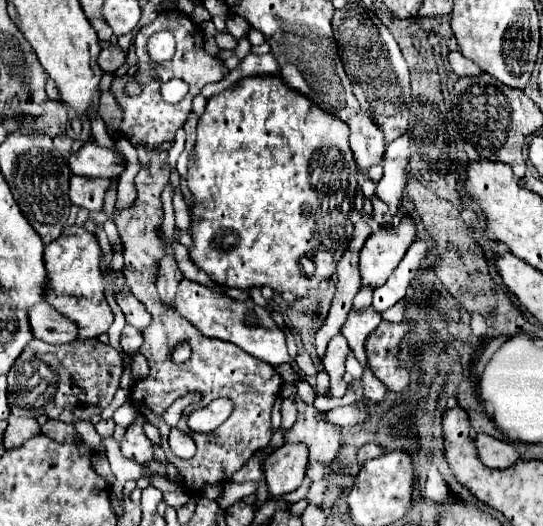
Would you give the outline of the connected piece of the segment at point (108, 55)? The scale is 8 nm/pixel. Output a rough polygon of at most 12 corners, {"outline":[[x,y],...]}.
{"outline":[[106,46],[98,54],[102,72],[114,74],[124,64],[120,46]]}

